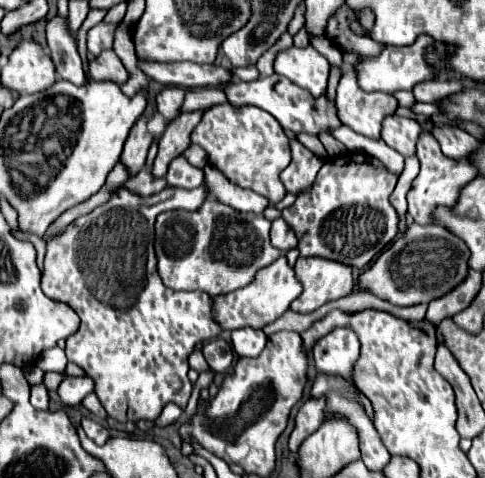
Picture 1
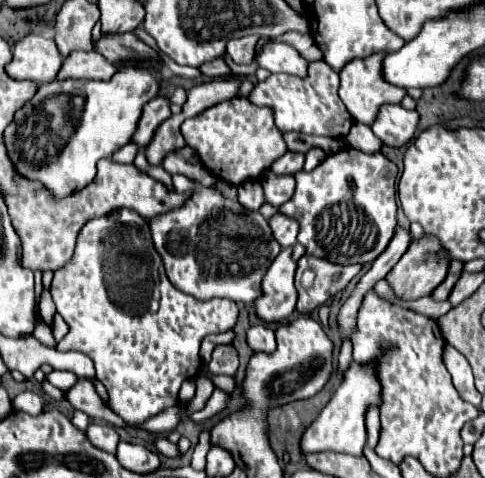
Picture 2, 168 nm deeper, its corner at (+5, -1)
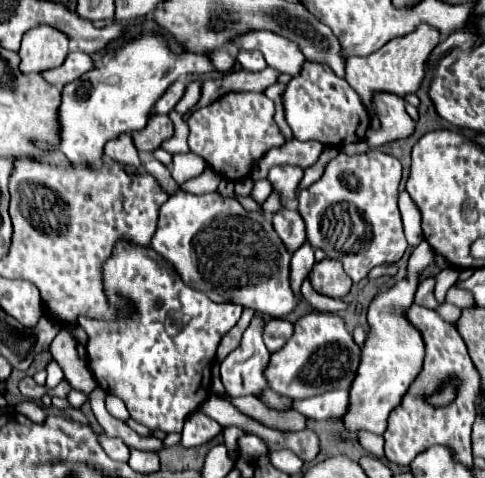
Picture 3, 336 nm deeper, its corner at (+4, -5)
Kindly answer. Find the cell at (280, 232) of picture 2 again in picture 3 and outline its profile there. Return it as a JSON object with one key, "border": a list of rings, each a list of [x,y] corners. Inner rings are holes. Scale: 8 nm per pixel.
{"border":[[[279,209],[273,215],[273,227],[275,227],[277,235],[281,237],[281,241],[285,243],[289,253],[299,249],[307,239],[305,237],[305,223],[303,223],[303,219],[301,219],[301,215],[297,211]]]}

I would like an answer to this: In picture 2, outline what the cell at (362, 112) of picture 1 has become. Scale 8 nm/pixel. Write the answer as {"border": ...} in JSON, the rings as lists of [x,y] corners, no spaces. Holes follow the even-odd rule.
{"border":[[[374,53],[368,57],[358,57],[352,59],[344,65],[344,69],[340,71],[340,99],[344,101],[344,105],[348,107],[350,115],[364,125],[372,125],[376,119],[376,113],[380,109],[380,105],[384,103],[400,103],[400,99],[406,95],[404,87],[396,87],[392,83],[388,83],[382,75],[382,61],[384,61],[386,53]]]}

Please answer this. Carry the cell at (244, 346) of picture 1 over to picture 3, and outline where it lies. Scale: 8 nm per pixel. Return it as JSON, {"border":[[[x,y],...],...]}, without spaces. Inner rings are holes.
{"border":[[[273,319],[265,325],[265,331],[263,331],[263,341],[265,341],[265,347],[273,353],[273,351],[279,351],[285,341],[291,337],[293,333],[293,323],[289,321],[283,321],[283,319]]]}

